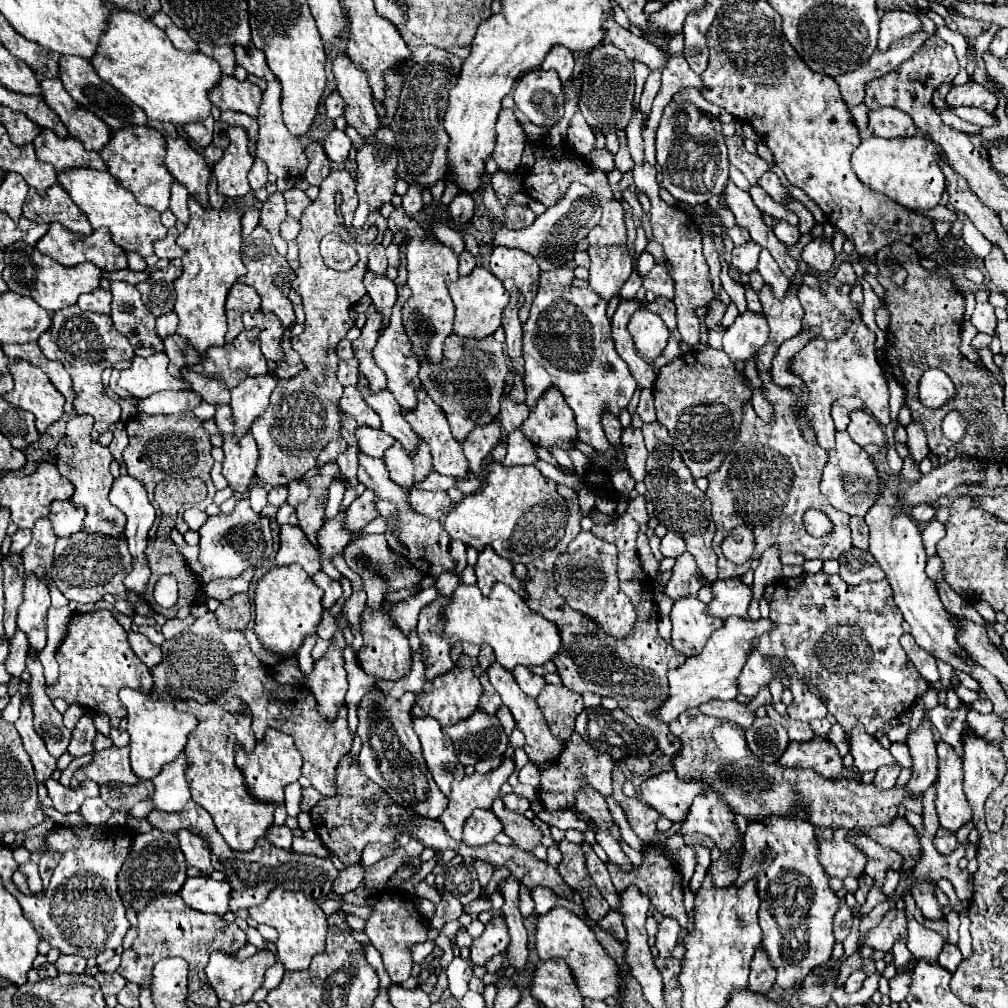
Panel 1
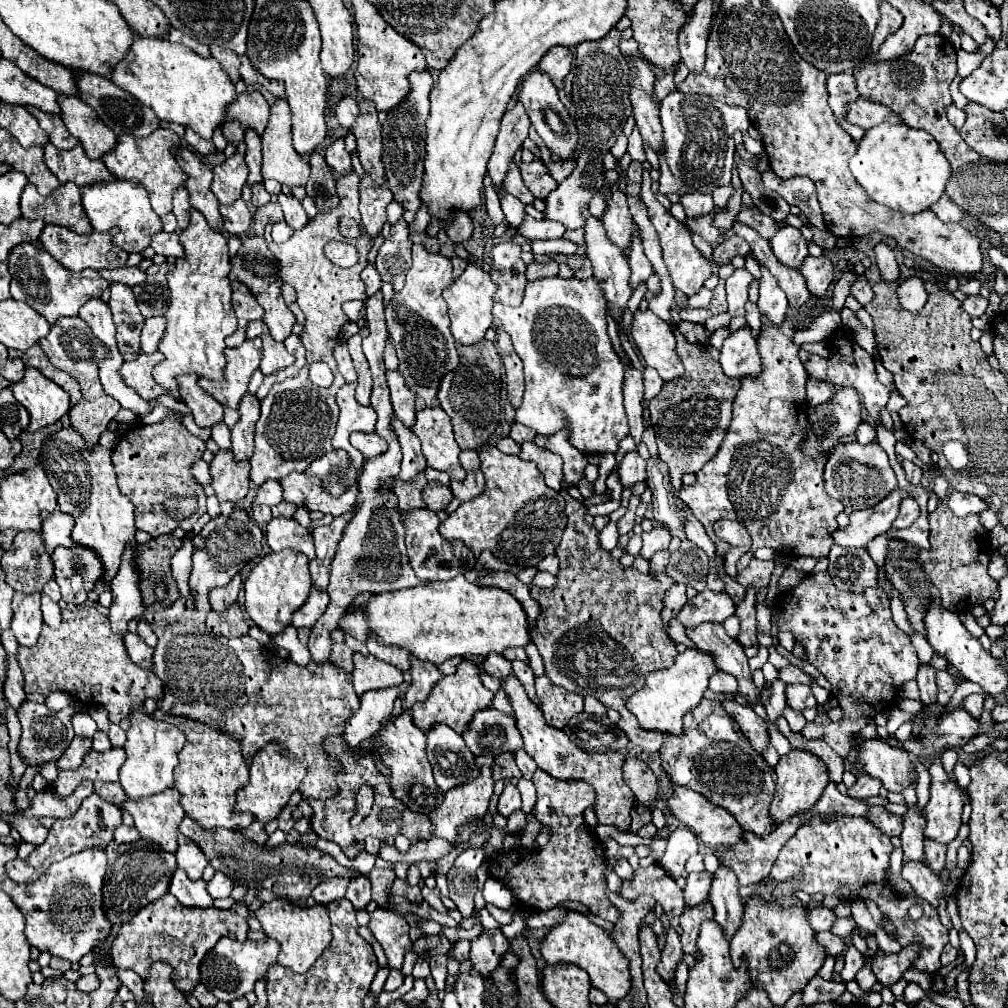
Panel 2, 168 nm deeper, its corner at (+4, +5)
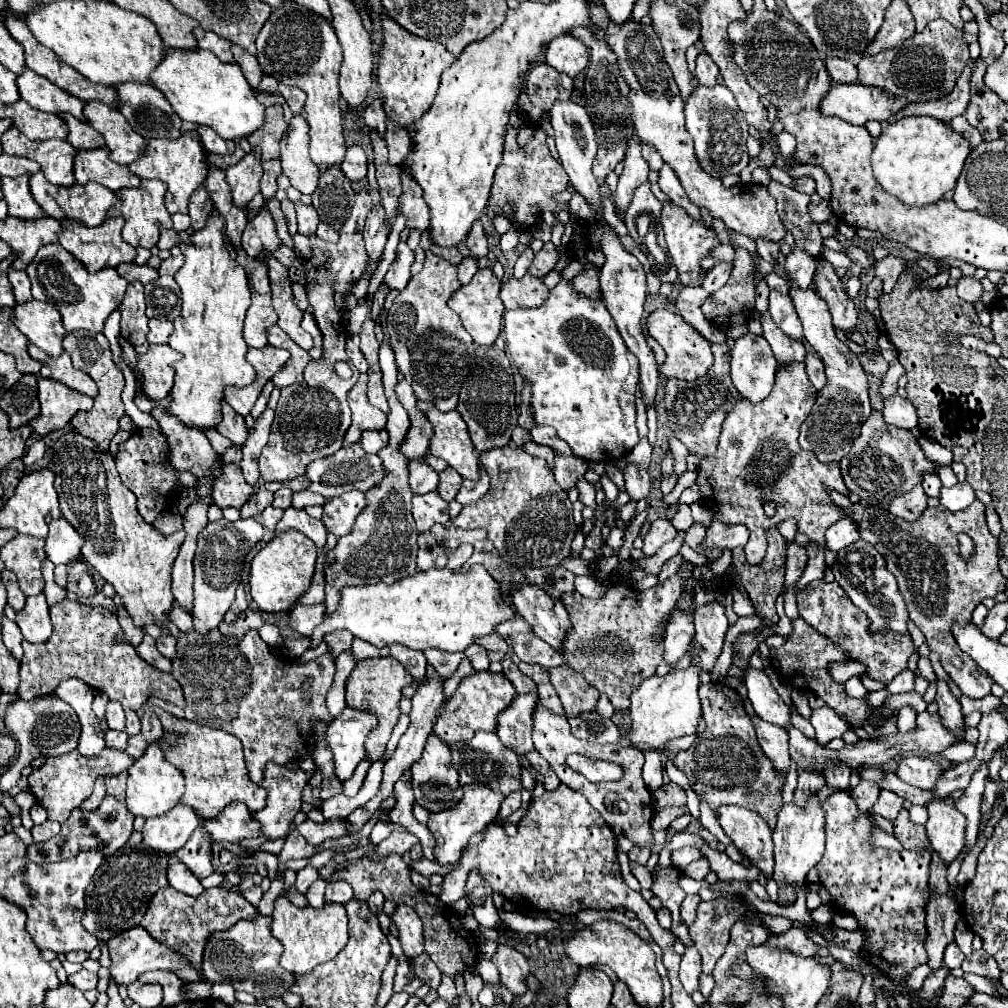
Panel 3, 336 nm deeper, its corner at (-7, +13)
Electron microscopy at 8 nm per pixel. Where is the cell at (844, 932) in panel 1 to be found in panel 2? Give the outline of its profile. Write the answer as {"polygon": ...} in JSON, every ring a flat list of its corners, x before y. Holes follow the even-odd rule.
{"polygon":[[813,907,809,913,809,925,813,931,829,931,831,925,835,923,835,913,829,911,827,907]]}

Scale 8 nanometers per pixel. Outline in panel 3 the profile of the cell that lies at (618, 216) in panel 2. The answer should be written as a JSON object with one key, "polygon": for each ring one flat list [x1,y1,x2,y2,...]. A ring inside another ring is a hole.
{"polygon":[[630,139,628,149,626,149,626,159,624,159,624,171,620,175,616,193,614,193,614,207,622,217,626,215,626,209,632,203,634,189,646,181,648,177,648,165,640,153,640,143,636,139]]}

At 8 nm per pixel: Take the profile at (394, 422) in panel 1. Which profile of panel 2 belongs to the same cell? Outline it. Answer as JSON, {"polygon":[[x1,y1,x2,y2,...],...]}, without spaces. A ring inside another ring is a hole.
{"polygon":[[395,419,395,433,399,433,399,443,403,449,403,463,401,463,399,479,411,481,417,473,421,473,427,467,425,457,421,453,421,445,415,433,409,429,403,429,403,425,399,425,397,419]]}

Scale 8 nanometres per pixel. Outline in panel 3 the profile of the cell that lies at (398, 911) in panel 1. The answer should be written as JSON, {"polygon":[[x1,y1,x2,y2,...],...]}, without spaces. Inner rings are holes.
{"polygon":[[398,905,396,911,390,915,390,923,398,929,398,939,408,959,418,957,424,951,422,939,422,921,418,913,408,905]]}

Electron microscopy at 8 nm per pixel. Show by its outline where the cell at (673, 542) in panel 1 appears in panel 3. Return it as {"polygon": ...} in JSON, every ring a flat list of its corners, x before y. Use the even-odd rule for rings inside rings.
{"polygon":[[656,519,650,527,650,531,644,537,644,547,642,551,646,555,654,555,666,541,672,541,676,537,676,529,668,519]]}

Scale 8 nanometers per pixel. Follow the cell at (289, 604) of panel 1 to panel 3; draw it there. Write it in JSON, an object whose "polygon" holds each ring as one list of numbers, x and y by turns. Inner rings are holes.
{"polygon":[[286,531,284,535,276,535,266,547,262,547,252,559,250,571,250,595,258,609,266,613,288,613,294,607,294,601,298,601,298,597,302,597,306,589,310,589,316,557,316,545,298,531]]}

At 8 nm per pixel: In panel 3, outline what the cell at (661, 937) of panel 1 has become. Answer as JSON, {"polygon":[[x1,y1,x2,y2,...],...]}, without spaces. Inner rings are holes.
{"polygon":[[686,947,682,961,680,961,680,981,686,989,686,993,698,991,698,975,702,973,700,967,700,953,696,947]]}

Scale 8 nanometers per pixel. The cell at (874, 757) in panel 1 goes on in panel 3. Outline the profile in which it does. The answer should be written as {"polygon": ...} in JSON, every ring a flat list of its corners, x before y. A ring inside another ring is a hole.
{"polygon":[[910,755,900,761,896,775,904,783,914,785,918,789,934,789,936,779,942,775,942,765,932,757]]}

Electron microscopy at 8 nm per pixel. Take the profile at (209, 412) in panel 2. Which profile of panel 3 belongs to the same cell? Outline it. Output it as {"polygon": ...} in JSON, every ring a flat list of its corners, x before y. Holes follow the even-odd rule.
{"polygon":[[222,401,222,421,216,431,220,435,228,437,234,445,244,445,244,441,248,437,244,417,238,417,238,413,234,413,234,409,230,409,230,405,226,401]]}

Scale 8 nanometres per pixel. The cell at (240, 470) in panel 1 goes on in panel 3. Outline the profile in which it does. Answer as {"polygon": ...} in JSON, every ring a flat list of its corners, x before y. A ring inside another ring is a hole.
{"polygon":[[236,463,222,467,222,477,214,481,212,499,218,507,236,507,240,509,252,495,252,487,242,477,242,469]]}

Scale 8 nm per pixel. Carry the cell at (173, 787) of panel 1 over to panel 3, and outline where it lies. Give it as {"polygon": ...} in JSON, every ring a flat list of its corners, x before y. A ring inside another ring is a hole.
{"polygon":[[178,801,170,813,164,813,162,817,150,817,146,819,146,825,142,829,142,845,160,853,174,853,194,833,194,829,202,825,202,819,190,805]]}

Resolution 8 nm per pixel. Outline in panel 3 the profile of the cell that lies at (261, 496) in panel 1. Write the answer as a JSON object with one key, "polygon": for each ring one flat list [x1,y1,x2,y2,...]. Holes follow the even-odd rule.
{"polygon":[[272,505,270,507,266,507,264,509,264,513,262,513,262,525,266,527,266,529,270,529,270,531,274,531,274,527,276,527,276,523,280,521,280,517,282,517,282,509,274,509]]}

